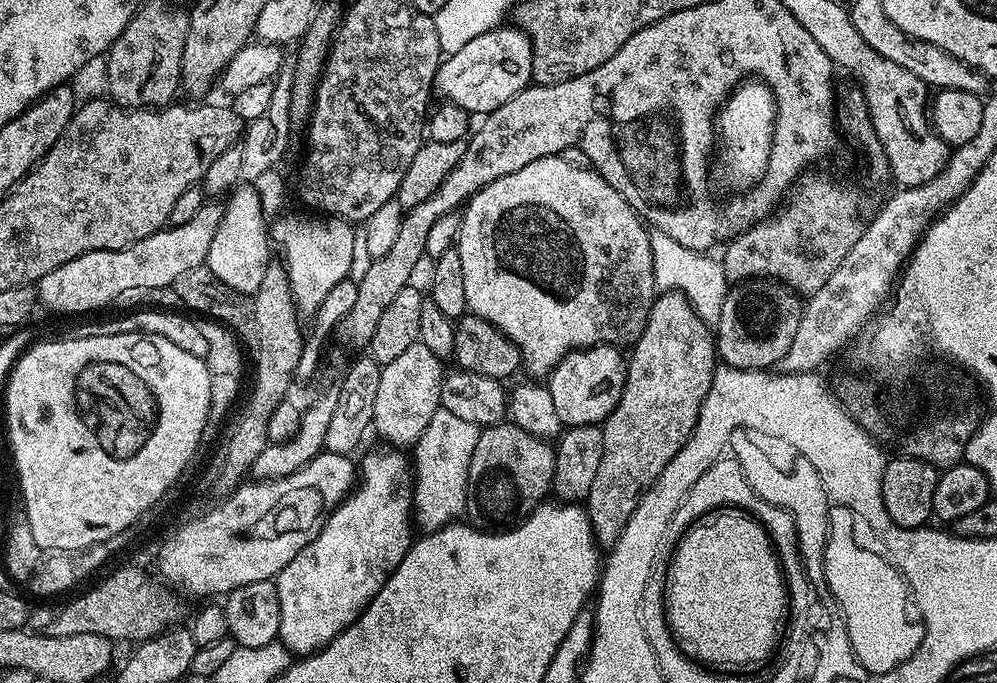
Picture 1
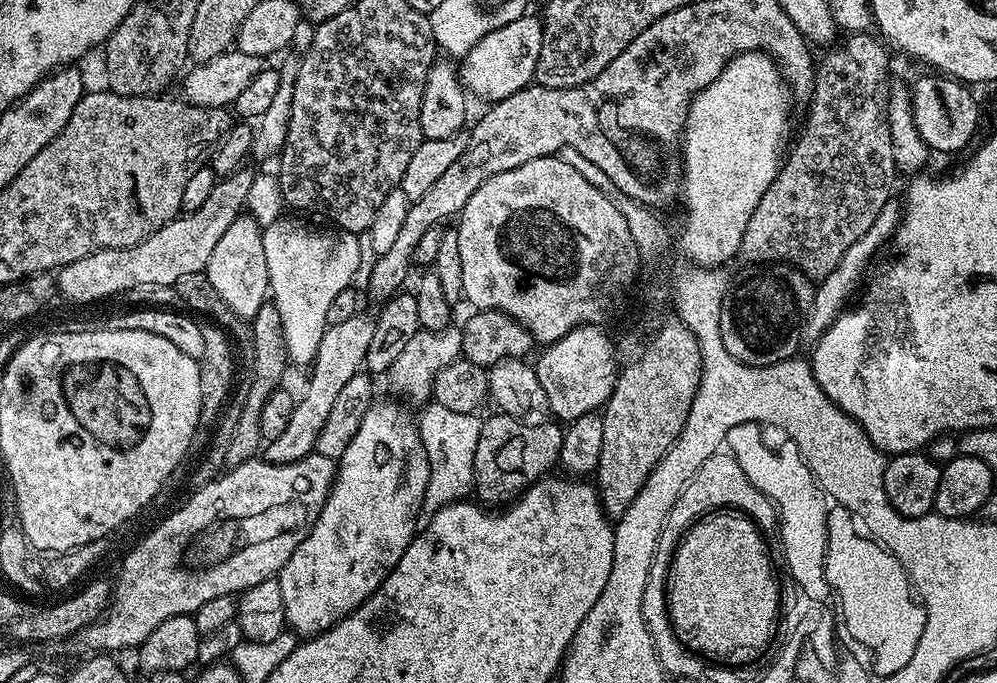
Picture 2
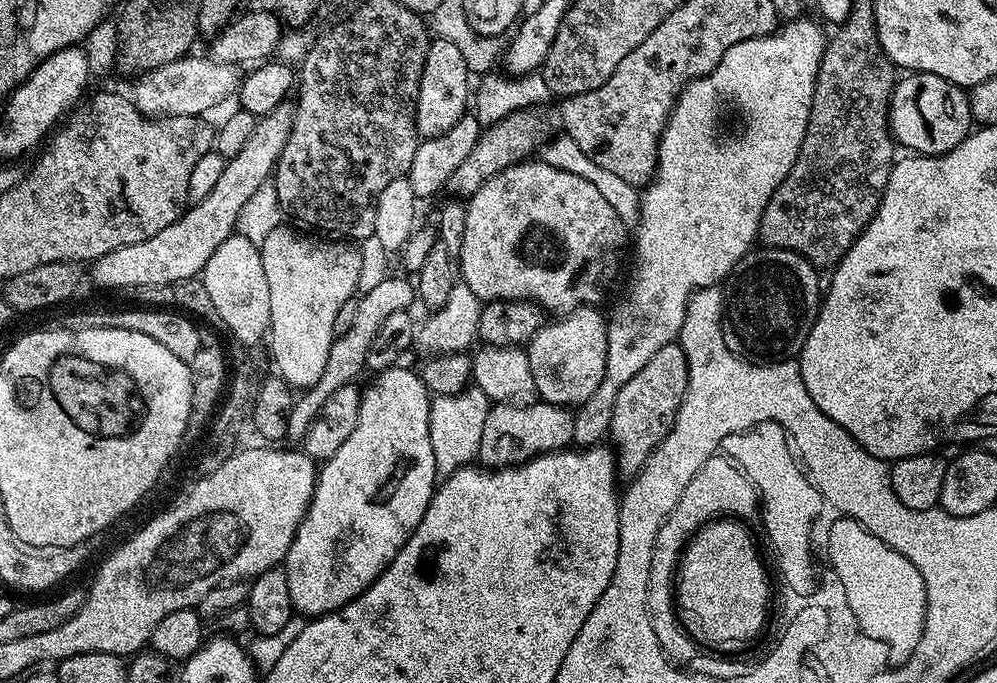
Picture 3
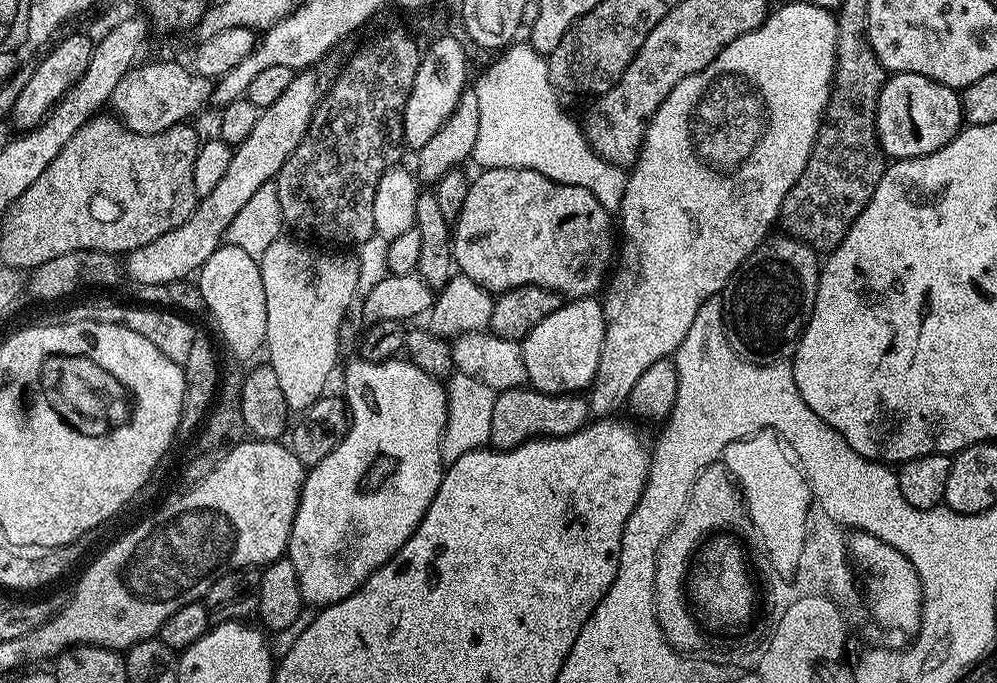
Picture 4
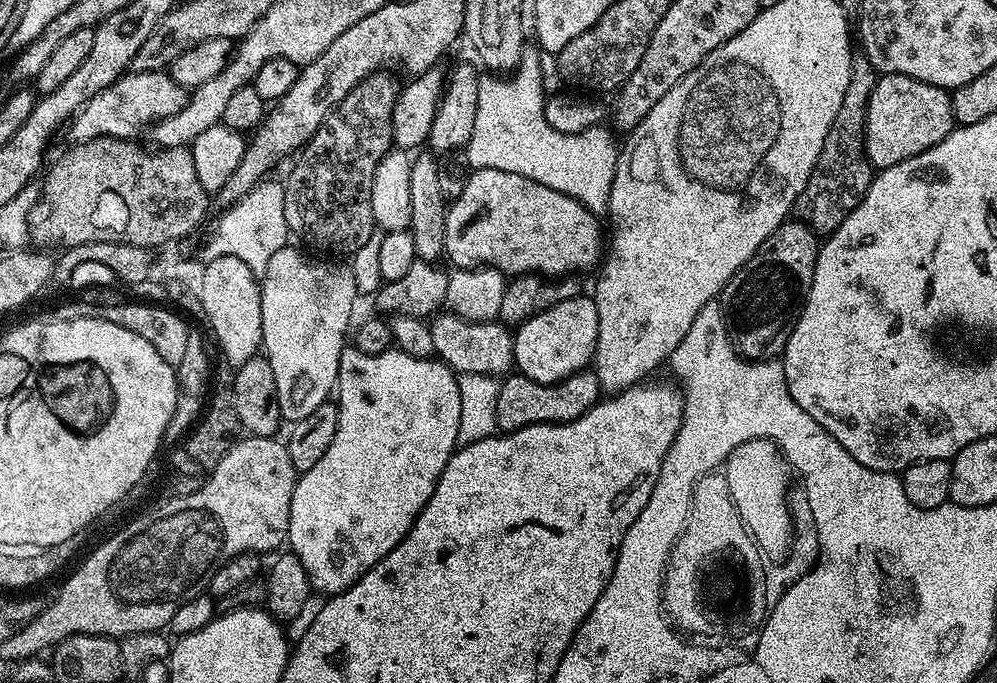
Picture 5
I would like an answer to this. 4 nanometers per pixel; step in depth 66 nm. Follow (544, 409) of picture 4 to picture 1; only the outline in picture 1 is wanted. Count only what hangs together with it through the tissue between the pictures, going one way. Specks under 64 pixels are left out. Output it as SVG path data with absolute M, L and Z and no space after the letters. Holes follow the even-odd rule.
M511 422L492 424L481 431L468 471L466 516L473 525L504 530L525 520L552 492L556 453L553 445L539 440Z

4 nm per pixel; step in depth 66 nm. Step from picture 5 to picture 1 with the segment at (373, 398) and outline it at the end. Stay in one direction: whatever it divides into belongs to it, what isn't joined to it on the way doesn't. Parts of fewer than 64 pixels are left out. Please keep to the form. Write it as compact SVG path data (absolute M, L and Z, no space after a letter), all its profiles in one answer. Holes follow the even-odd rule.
M388 446L388 456L396 456L400 464L368 464L367 454L359 457L358 487L331 512L318 538L298 550L275 578L280 611L278 640L293 657L320 652L337 632L347 630L414 543L414 464L399 448Z

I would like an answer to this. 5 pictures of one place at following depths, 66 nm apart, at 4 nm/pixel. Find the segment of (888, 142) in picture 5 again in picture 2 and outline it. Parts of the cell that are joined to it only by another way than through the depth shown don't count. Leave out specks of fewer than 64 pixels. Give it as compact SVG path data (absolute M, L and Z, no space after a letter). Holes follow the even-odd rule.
M928 74L916 85L911 85L912 117L918 134L922 134L929 149L936 152L960 152L972 140L976 127L980 124L980 108L972 97L969 85L953 80L943 74Z

